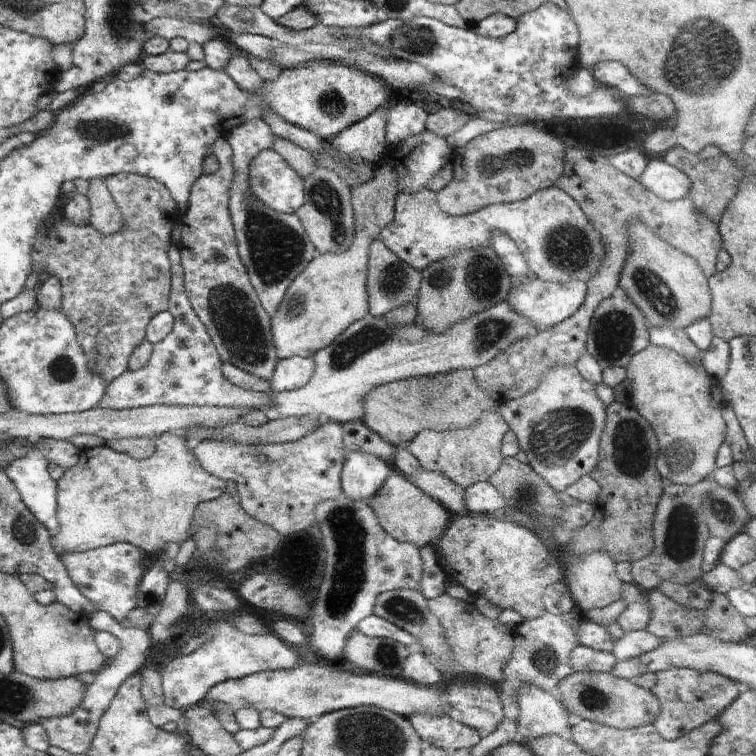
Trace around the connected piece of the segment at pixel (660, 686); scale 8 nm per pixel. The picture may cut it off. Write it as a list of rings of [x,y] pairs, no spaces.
[[[672,667],[658,672],[656,684],[650,690],[660,704],[659,715],[653,720],[655,729],[663,739],[677,740],[700,725],[716,721],[741,690],[737,682],[713,672],[700,672],[686,667]]]

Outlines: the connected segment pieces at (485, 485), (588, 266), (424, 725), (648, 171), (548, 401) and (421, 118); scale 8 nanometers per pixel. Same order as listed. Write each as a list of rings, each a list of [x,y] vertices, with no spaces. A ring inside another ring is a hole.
[[[488,481],[474,483],[465,489],[465,505],[468,513],[492,516],[507,503],[505,494]]]
[[[424,187],[422,191],[412,193],[410,196],[403,196],[400,193],[397,198],[395,215],[380,231],[379,239],[400,260],[419,271],[424,270],[433,262],[446,259],[450,255],[457,255],[478,247],[491,247],[491,233],[493,230],[508,235],[516,243],[521,253],[528,259],[531,272],[541,281],[569,283],[579,280],[587,283],[600,272],[601,266],[607,257],[607,248],[596,227],[589,223],[579,204],[560,187],[538,189],[524,200],[514,201],[513,203],[496,203],[465,215],[448,214],[439,205],[437,194],[428,187]]]
[[[412,713],[408,718],[416,734],[425,745],[432,745],[449,752],[476,746],[482,736],[472,727],[454,720],[446,713]]]
[[[650,157],[639,180],[646,188],[667,201],[690,196],[691,180],[688,175],[684,171],[669,165],[664,158]]]
[[[575,366],[548,371],[536,389],[502,403],[499,409],[526,453],[528,464],[558,493],[597,469],[607,407],[598,398],[595,386]]]
[[[401,102],[387,112],[385,139],[388,147],[396,147],[411,135],[422,133],[429,114],[422,106]]]

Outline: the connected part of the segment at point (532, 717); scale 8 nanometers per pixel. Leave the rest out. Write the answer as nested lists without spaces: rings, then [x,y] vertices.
[[[522,685],[517,690],[519,719],[517,740],[528,741],[544,735],[570,738],[573,726],[581,721],[572,716],[555,694],[534,685]]]

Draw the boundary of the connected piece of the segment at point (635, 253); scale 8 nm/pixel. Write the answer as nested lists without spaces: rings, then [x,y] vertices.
[[[636,221],[629,228],[631,251],[627,261],[619,274],[619,290],[642,311],[646,324],[650,329],[667,326],[675,329],[684,329],[699,318],[708,316],[711,311],[711,292],[704,272],[700,270],[698,262],[693,256],[672,246],[656,231],[647,227],[642,221]]]

